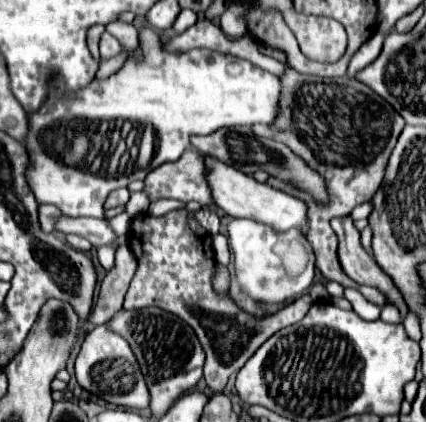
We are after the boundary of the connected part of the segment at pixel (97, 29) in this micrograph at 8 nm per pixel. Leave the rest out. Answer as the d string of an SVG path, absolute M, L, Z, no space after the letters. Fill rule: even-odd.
M94 25L90 31L88 31L88 49L92 53L92 57L96 61L100 61L100 53L98 53L98 41L100 41L100 35L104 33L104 25Z

